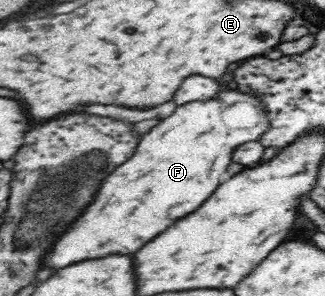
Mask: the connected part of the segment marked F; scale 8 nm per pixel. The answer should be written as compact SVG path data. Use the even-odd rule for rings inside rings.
M229 78L224 80L223 88L218 90L210 99L194 100L177 105L170 115L162 118L148 133L144 134L136 153L116 167L102 185L96 203L122 203L122 205L90 205L88 211L74 223L68 233L56 243L54 253L48 259L48 265L66 267L76 263L78 259L102 257L108 253L134 253L144 247L150 239L170 227L176 219L192 213L198 205L202 205L212 191L216 191L222 173L226 173L228 165L232 162L232 153L238 145L248 141L258 141L268 133L272 127L268 110L264 100L254 94L240 90Z

